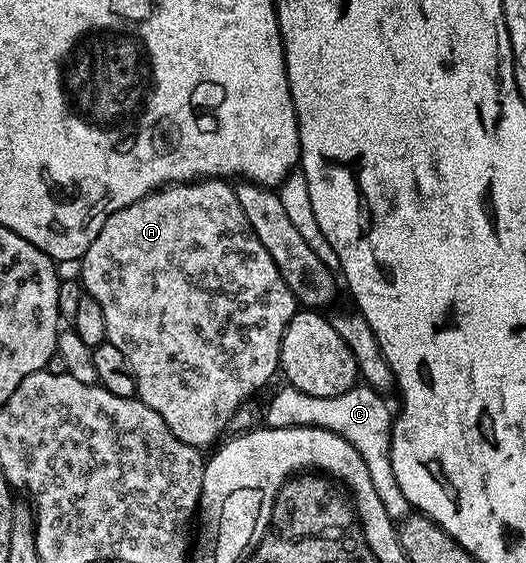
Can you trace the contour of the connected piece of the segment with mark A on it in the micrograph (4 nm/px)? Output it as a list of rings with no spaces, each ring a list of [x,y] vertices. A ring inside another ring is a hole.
[[[197,179],[178,185],[165,185],[164,188],[130,203],[130,207],[114,211],[114,215],[106,219],[102,231],[98,231],[94,243],[90,243],[90,247],[84,252],[78,268],[80,268],[78,277],[84,286],[85,294],[94,298],[98,307],[102,307],[102,316],[106,319],[107,341],[118,347],[122,355],[126,355],[126,363],[130,363],[134,371],[136,397],[144,401],[146,407],[158,411],[158,415],[162,415],[162,423],[166,423],[166,427],[170,427],[170,431],[174,431],[174,435],[182,439],[182,443],[197,447],[212,444],[215,446],[221,440],[220,432],[231,426],[232,416],[245,403],[251,402],[253,400],[251,397],[272,376],[277,376],[282,335],[292,316],[298,312],[298,302],[290,287],[286,287],[286,279],[282,279],[278,267],[274,267],[270,251],[262,247],[262,239],[258,239],[254,227],[246,223],[246,214],[242,212],[242,207],[238,203],[235,188],[227,180]]]

